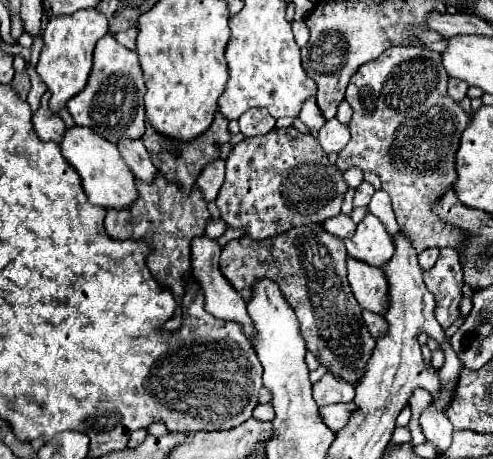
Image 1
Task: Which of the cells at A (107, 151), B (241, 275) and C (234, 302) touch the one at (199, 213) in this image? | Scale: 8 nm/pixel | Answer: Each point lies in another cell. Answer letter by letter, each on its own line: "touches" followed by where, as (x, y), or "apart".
A: touches (128, 205)
B: apart
C: touches (190, 254)

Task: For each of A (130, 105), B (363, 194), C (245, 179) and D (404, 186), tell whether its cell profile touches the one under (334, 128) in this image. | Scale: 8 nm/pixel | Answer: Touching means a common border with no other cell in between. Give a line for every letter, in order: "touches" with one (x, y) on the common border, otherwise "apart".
A: apart
B: apart
C: touches (321, 146)
D: touches (349, 138)

